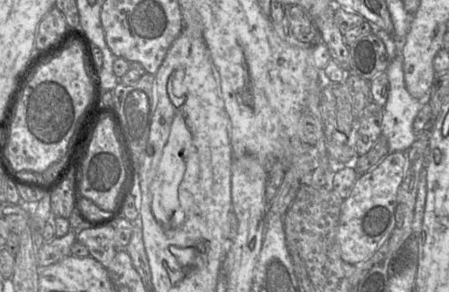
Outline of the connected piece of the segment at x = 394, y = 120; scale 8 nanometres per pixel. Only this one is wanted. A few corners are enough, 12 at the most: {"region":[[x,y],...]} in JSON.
{"region":[[401,50],[386,69],[389,81],[382,134],[390,152],[408,151],[414,120],[427,98],[405,85]]}

